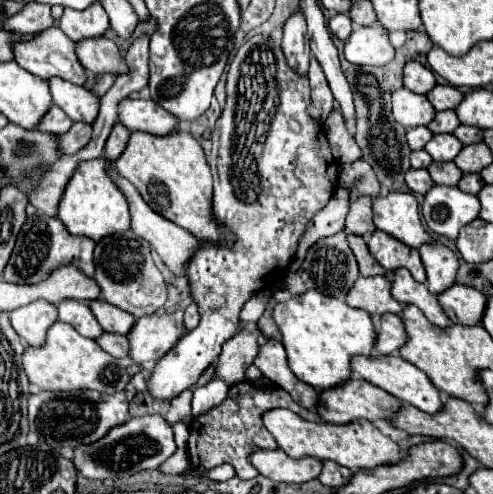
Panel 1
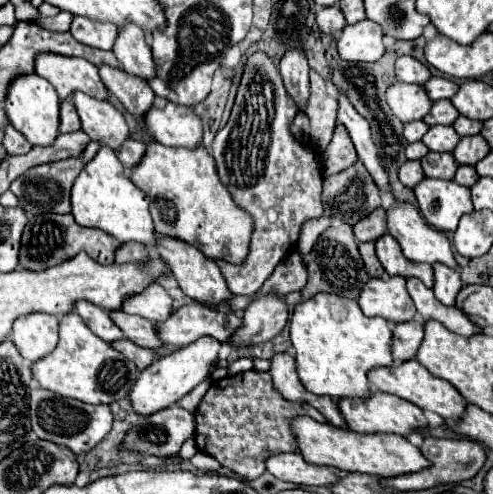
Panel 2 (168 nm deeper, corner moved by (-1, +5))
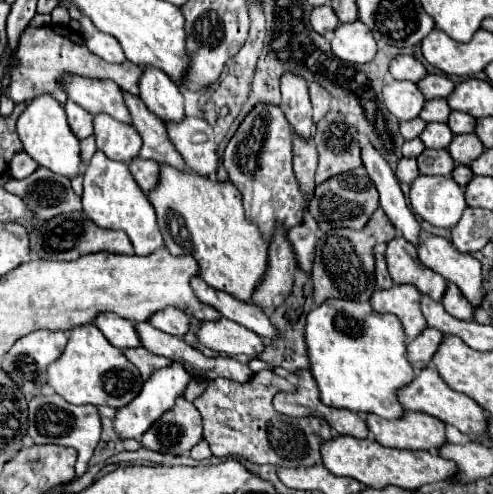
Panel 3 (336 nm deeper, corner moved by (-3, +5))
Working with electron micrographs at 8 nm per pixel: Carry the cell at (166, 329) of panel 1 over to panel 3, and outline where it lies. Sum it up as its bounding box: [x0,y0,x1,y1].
[196,317,264,357]

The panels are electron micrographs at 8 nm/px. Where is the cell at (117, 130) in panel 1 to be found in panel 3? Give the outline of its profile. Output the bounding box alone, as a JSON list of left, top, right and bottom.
[128,157,158,193]

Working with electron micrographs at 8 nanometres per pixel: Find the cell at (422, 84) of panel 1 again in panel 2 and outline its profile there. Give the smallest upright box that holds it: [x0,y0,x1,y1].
[396,55,430,85]

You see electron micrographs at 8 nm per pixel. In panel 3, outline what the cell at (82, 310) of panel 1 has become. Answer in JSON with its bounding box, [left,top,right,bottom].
[94,313,140,349]

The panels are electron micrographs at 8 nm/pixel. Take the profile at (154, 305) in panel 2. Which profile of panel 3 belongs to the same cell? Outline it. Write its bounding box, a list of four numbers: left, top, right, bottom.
[148,307,188,335]

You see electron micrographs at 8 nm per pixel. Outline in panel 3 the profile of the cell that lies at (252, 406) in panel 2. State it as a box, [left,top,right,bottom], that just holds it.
[194,371,334,465]

